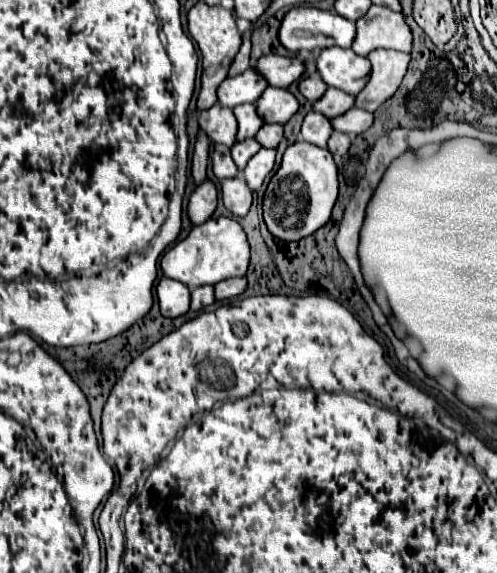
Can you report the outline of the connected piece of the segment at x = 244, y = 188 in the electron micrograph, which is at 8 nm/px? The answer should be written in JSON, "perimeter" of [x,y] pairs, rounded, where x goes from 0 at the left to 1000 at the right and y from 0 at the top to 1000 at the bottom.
{"perimeter":[[[463,311],[463,314],[447,314],[447,342],[451,342],[451,360],[471,373],[471,377],[495,377],[511,339],[499,328],[495,314],[483,311]]]}

